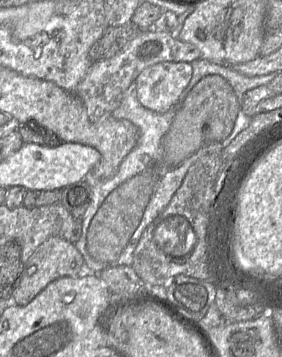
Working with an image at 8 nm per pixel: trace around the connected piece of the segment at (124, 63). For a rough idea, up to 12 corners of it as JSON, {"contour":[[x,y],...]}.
{"contour":[[139,30],[92,63],[71,93],[89,120],[118,108],[145,68],[200,58],[190,43]]}

